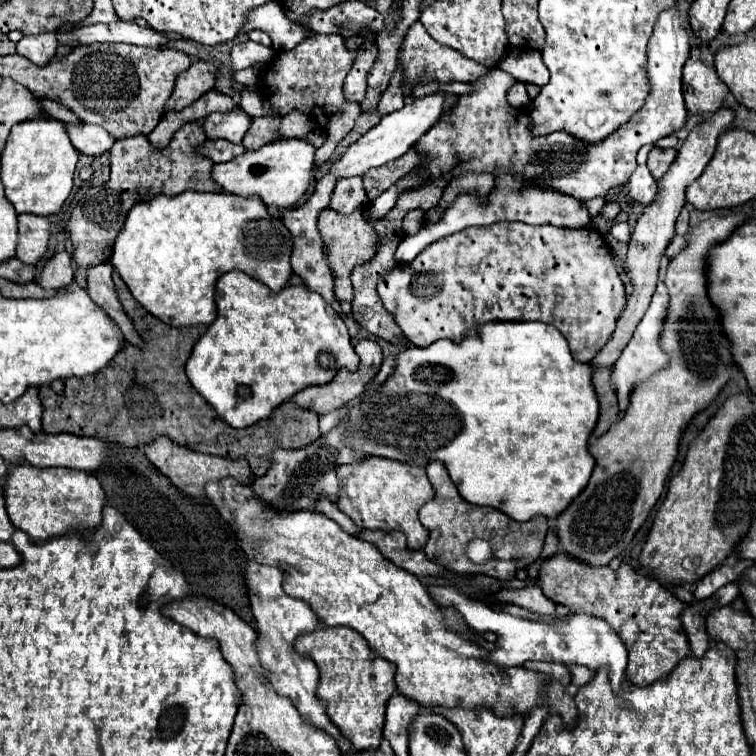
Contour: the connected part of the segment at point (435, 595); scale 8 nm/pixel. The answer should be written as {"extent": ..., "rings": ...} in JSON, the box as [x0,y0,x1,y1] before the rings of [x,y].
{"extent":[427,585,627,693],"rings":[[[430,585],[427,587],[428,592],[436,602],[442,606],[455,607],[467,621],[467,625],[477,633],[485,633],[485,631],[493,631],[497,633],[497,647],[495,651],[489,655],[489,661],[501,665],[501,667],[517,667],[523,665],[525,661],[559,661],[559,663],[575,663],[575,665],[585,665],[589,669],[599,669],[603,665],[609,667],[609,681],[615,693],[621,691],[621,683],[623,683],[623,675],[625,675],[625,667],[627,667],[627,649],[625,643],[613,635],[613,631],[609,631],[609,625],[603,619],[597,617],[589,617],[583,613],[571,613],[569,619],[565,621],[551,621],[547,623],[537,623],[537,621],[525,621],[521,617],[509,615],[503,611],[495,611],[487,604],[478,599],[471,599],[466,597],[461,591],[443,586]]]}

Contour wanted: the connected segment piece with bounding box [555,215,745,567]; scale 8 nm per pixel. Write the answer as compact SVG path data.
M727 215L699 223L691 229L685 251L669 261L665 285L671 293L671 307L661 335L661 347L669 353L671 363L635 389L623 419L589 445L589 453L595 457L593 475L567 511L555 519L561 553L601 567L623 551L623 543L631 543L663 493L677 457L683 427L697 411L715 399L731 379L731 371L737 369L729 351L729 339L721 331L719 313L707 297L705 255L713 245L725 241L743 221L743 215Z

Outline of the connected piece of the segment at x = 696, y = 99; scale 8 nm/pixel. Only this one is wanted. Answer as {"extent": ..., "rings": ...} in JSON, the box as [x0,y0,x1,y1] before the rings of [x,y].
{"extent":[683,59,729,115],"rings":[[[689,59],[683,69],[683,97],[685,97],[685,107],[691,115],[701,115],[701,113],[715,113],[721,105],[723,99],[727,97],[729,89],[727,85],[717,77],[713,67],[707,67],[703,61]]]}

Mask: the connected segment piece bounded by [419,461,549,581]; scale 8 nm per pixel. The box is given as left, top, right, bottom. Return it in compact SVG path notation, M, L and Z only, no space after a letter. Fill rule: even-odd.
M431 461L427 465L427 477L435 489L435 499L425 503L419 511L419 519L421 519L423 527L429 531L429 541L425 545L427 557L437 557L437 563L441 563L457 573L489 575L499 581L513 579L517 569L531 565L539 557L539 553L543 551L543 539L549 529L545 517L537 515L525 523L517 523L513 519L509 519L507 515L499 515L497 509L491 509L491 507L487 509L487 507L479 507L479 505L471 505L471 503L463 501L463 497L459 495L457 487L453 485L451 477L447 475L445 467L439 461ZM473 539L483 539L491 545L493 557L483 565L471 563L465 553L469 541L473 541Z

